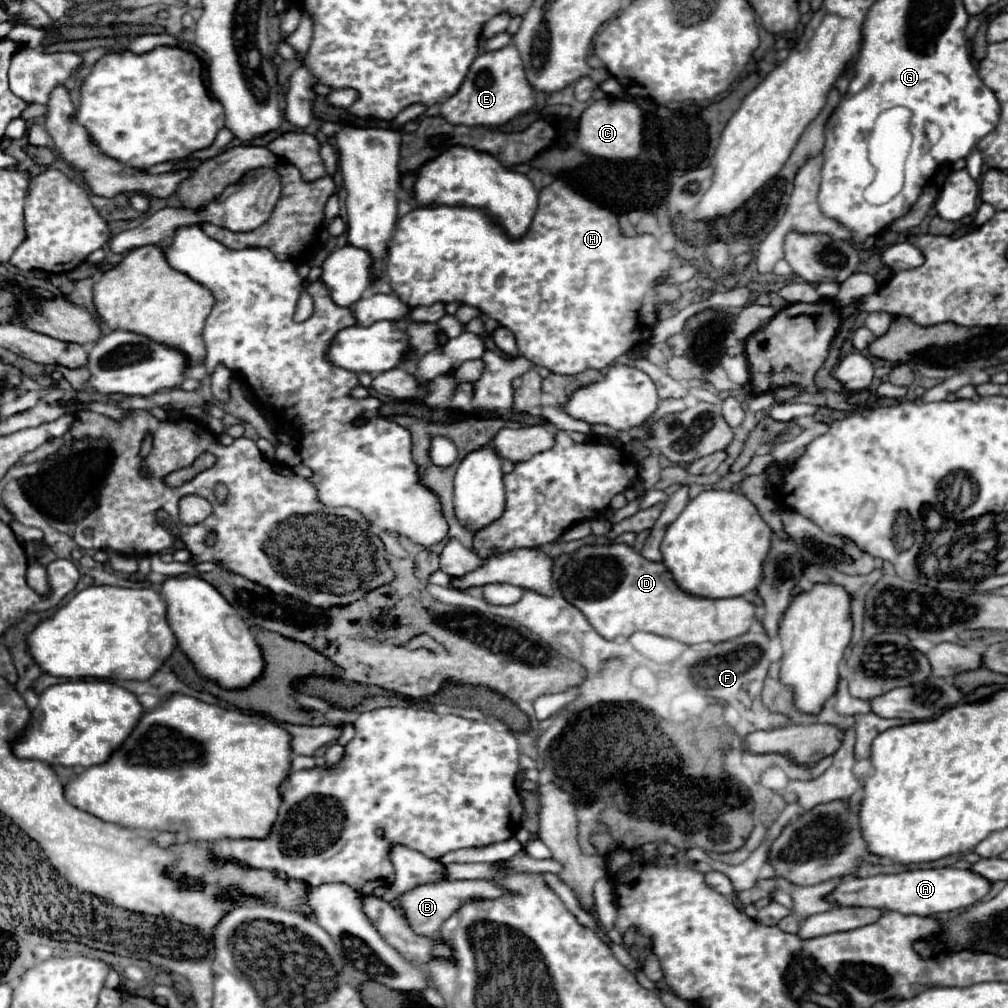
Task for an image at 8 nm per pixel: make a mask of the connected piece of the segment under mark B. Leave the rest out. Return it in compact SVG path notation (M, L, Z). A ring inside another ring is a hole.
M477 879L477 881L441 881L441 883L431 883L431 885L421 885L415 887L413 891L407 891L401 895L401 909L405 911L411 927L419 935L435 935L439 927L453 915L457 913L469 899L499 899L507 895L509 891L493 881Z

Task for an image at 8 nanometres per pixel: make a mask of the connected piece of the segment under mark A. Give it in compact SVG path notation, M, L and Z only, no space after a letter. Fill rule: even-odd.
M909 869L893 875L873 875L873 877L845 877L831 893L825 895L827 901L839 907L875 907L889 909L901 915L937 915L947 911L957 911L983 899L989 891L989 881L969 869Z

